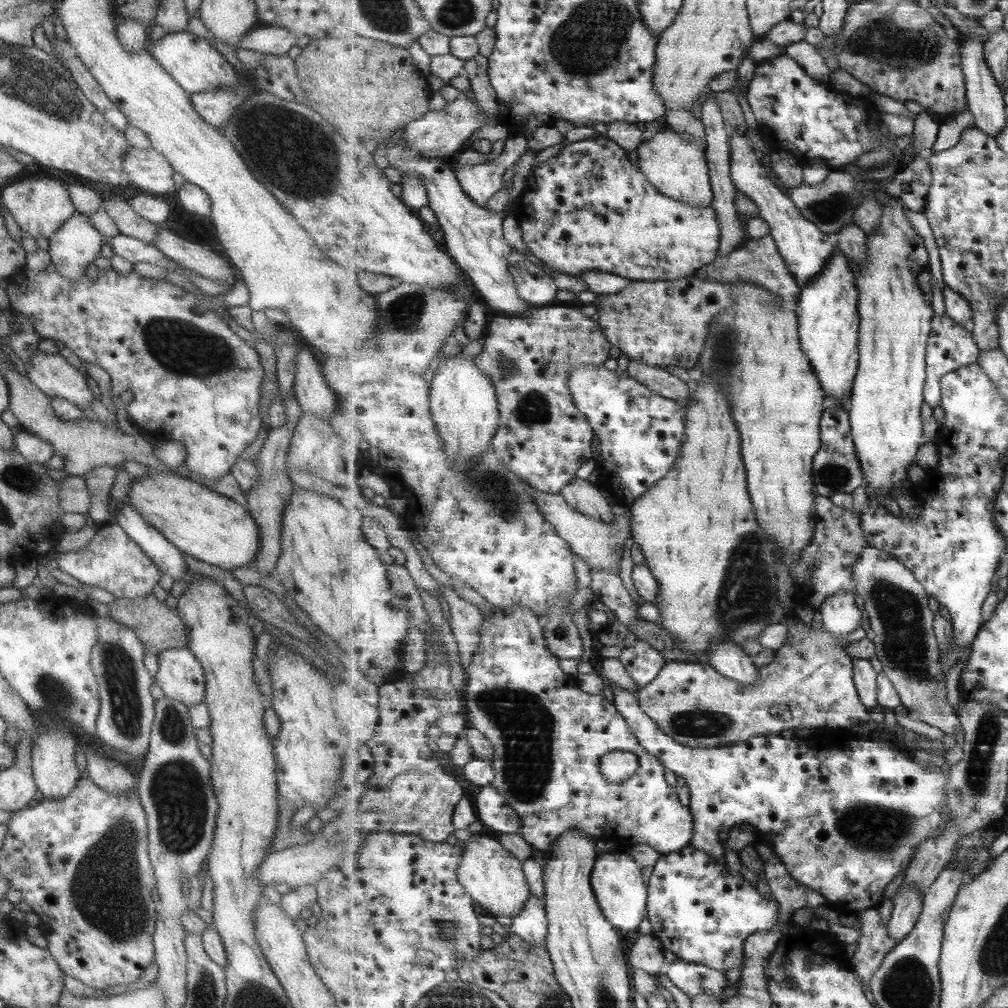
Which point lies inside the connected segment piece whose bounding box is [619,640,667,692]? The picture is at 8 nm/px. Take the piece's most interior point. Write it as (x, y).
(643, 663)

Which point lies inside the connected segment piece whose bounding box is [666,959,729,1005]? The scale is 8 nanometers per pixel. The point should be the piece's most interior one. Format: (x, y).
(692, 979)

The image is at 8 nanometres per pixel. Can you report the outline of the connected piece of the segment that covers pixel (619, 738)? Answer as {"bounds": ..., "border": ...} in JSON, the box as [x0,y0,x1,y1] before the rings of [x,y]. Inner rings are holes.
{"bounds":[463,608,695,855],"border":[[[494,608],[493,615],[484,616],[485,622],[482,626],[482,639],[479,643],[479,648],[475,653],[473,662],[467,669],[466,678],[467,684],[464,690],[465,703],[463,704],[466,711],[465,717],[467,726],[475,728],[481,732],[486,740],[496,746],[495,760],[492,761],[496,770],[495,780],[492,785],[499,789],[499,792],[509,801],[509,804],[521,815],[523,824],[519,833],[523,838],[532,844],[536,849],[549,854],[554,850],[558,840],[562,838],[566,832],[570,830],[580,830],[588,834],[591,838],[605,838],[606,840],[615,838],[630,839],[635,847],[645,847],[650,850],[657,850],[663,855],[671,854],[671,852],[682,851],[683,848],[689,847],[692,844],[695,834],[694,812],[689,806],[683,806],[677,794],[677,788],[669,786],[669,782],[665,780],[665,772],[667,772],[666,764],[663,764],[662,759],[654,754],[651,754],[638,740],[634,733],[631,733],[630,725],[627,724],[626,717],[618,711],[615,703],[600,694],[591,694],[583,691],[579,685],[573,686],[569,684],[571,678],[565,674],[559,666],[559,660],[555,659],[555,653],[549,651],[547,647],[546,632],[542,625],[542,619],[535,616],[535,613],[530,608]],[[616,750],[624,750],[632,752],[638,756],[640,765],[635,771],[635,774],[624,780],[623,782],[610,781],[603,773],[601,768],[602,758],[610,752]]]}

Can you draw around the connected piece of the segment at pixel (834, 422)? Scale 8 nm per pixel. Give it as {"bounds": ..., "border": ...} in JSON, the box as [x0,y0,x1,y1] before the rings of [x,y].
{"bounds":[813,400,865,498],"border":[[[827,400],[824,407],[826,410],[820,422],[823,446],[819,449],[817,456],[815,456],[815,462],[813,462],[815,493],[829,498],[841,493],[853,494],[853,491],[863,484],[865,473],[863,473],[861,461],[857,457],[850,412],[847,408],[834,405],[831,400]]]}

